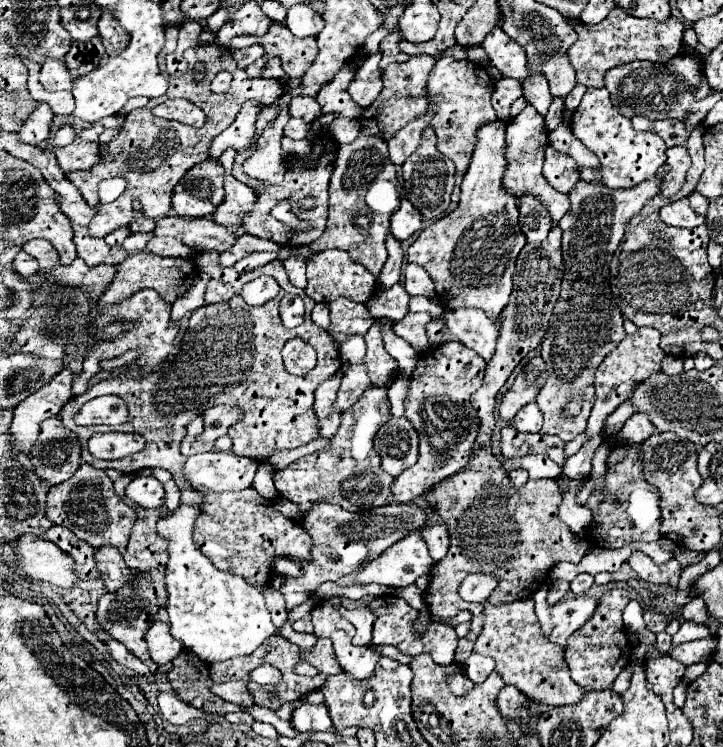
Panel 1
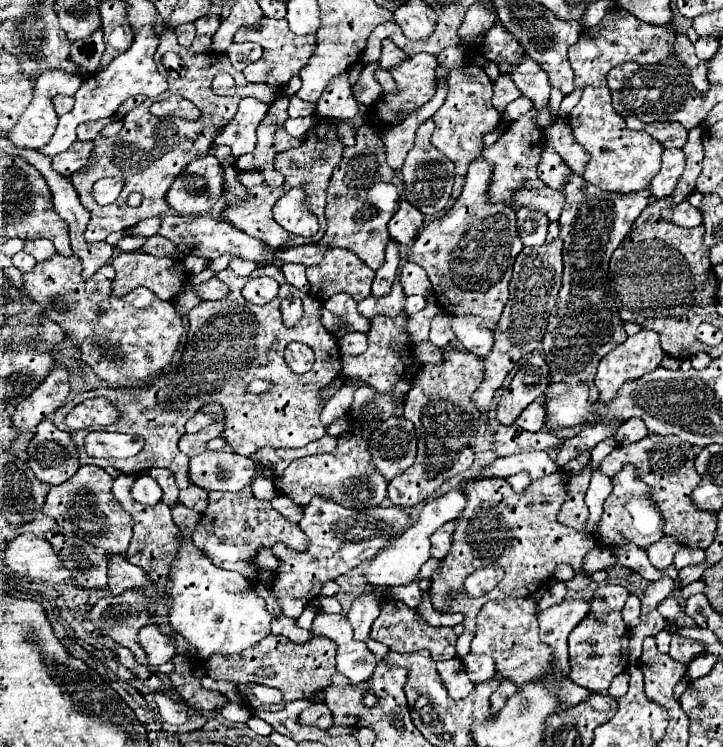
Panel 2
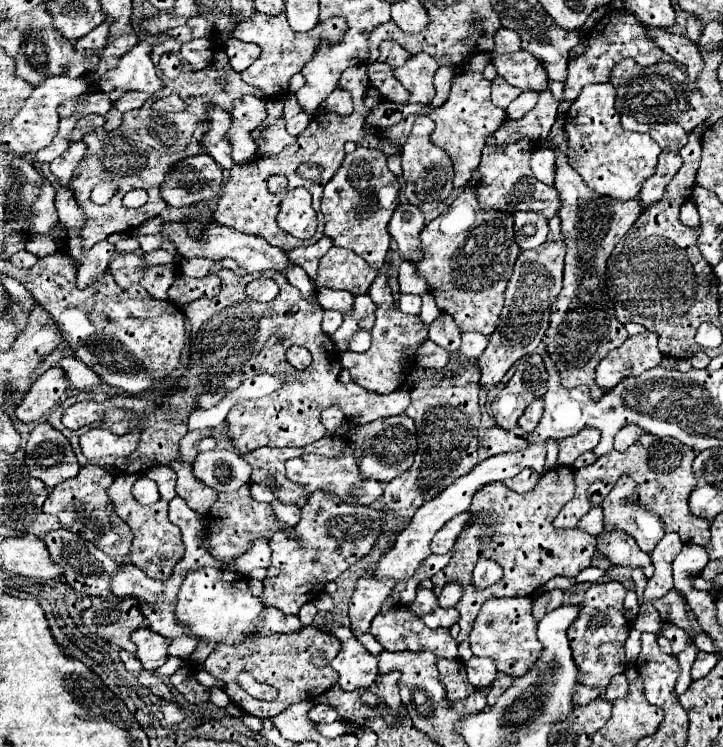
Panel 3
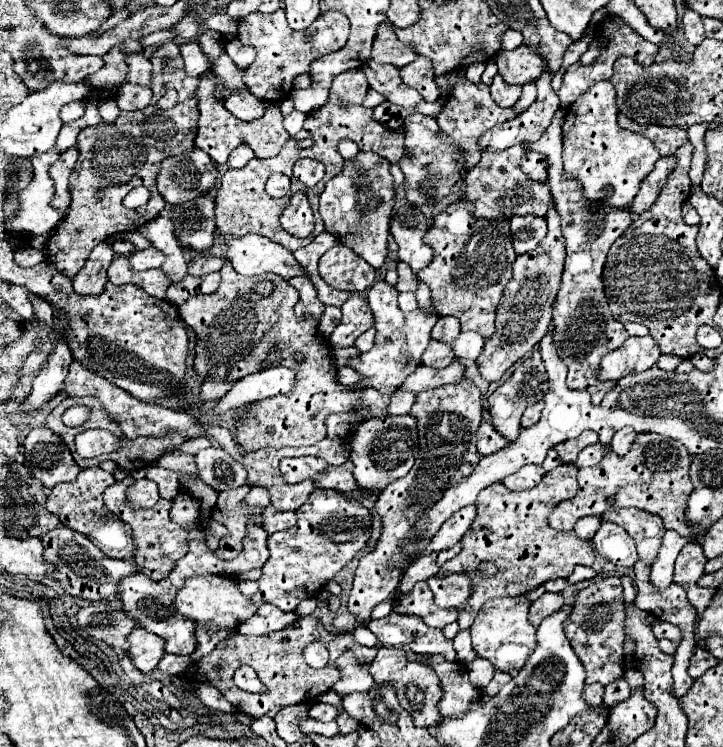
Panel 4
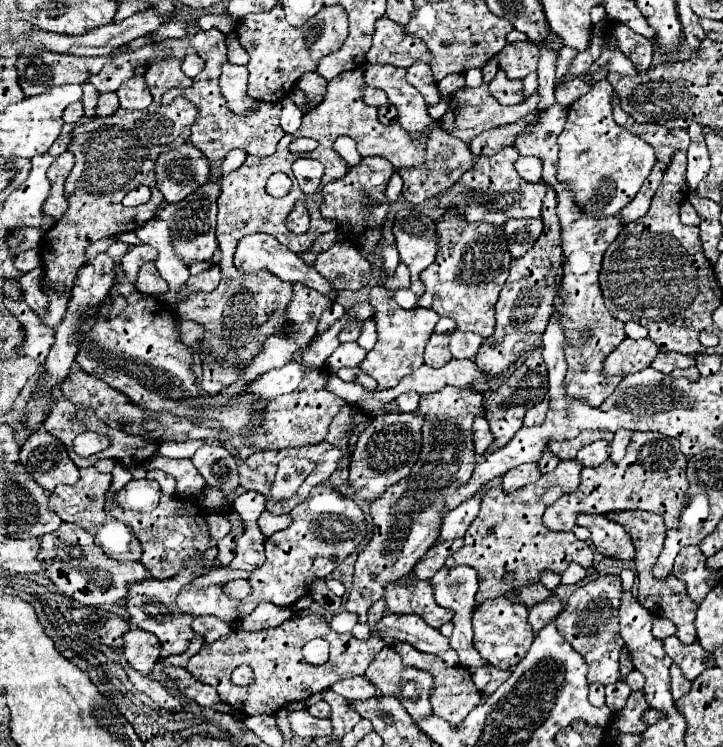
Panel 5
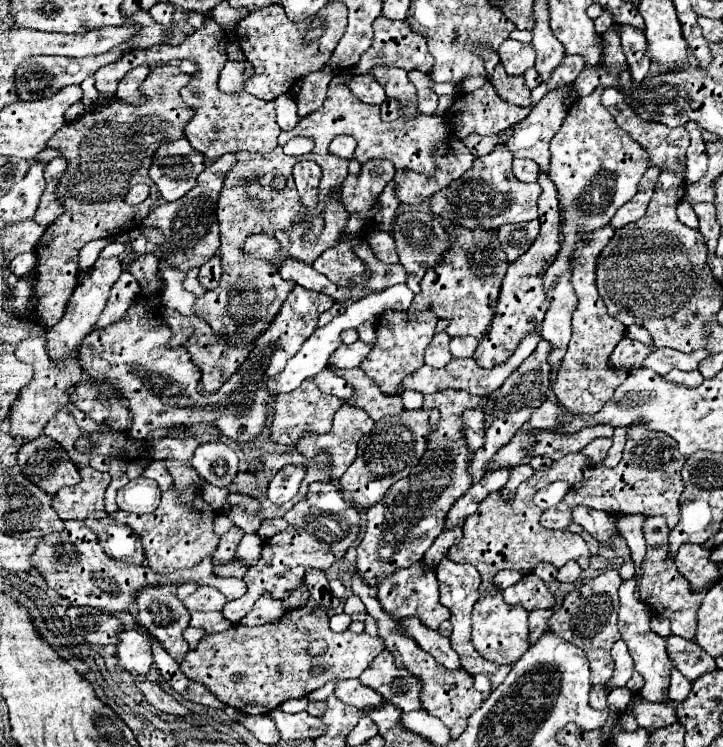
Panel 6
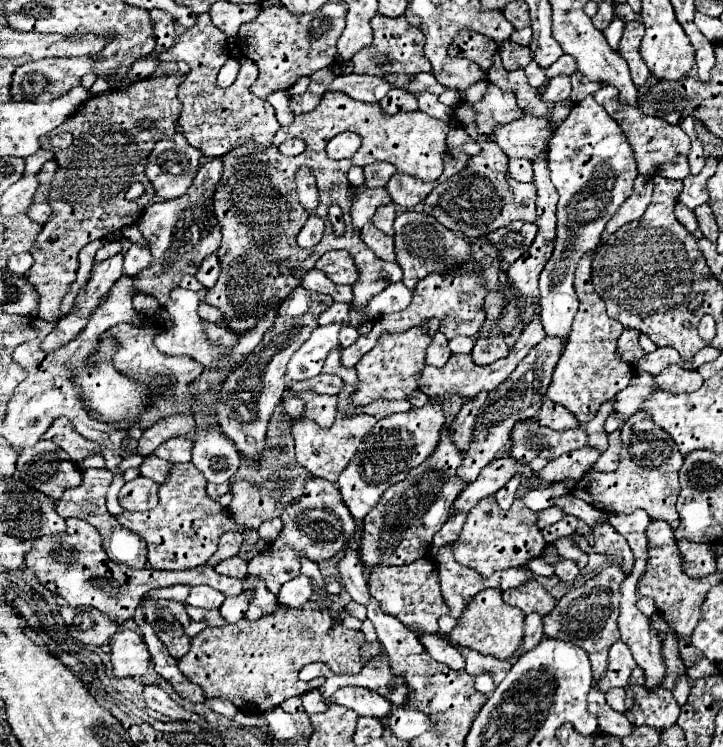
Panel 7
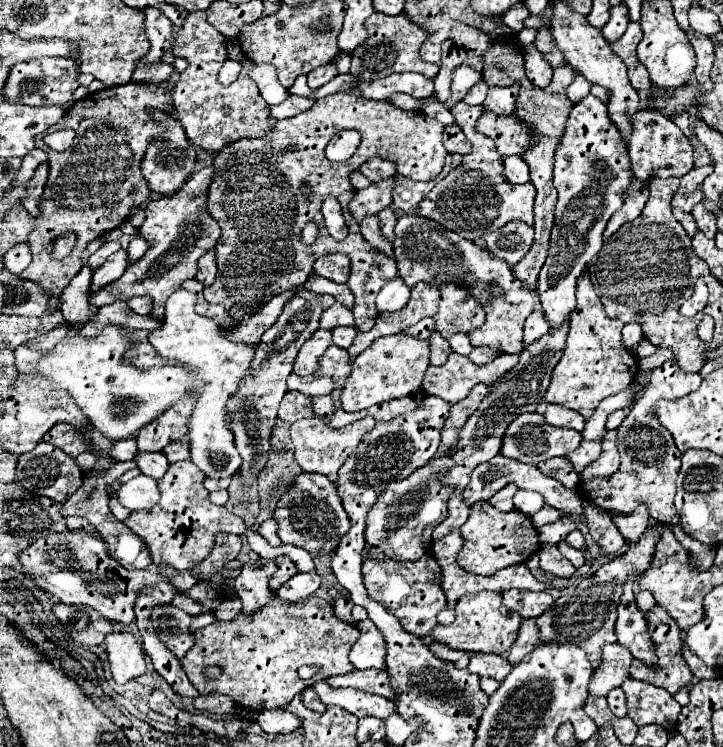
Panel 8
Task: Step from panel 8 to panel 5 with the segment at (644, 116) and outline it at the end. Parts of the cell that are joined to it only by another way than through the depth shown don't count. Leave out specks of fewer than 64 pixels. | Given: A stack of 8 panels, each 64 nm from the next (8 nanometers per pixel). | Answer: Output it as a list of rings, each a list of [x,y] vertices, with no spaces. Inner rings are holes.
[[[614,100],[614,120],[616,124],[620,124],[622,128],[630,130],[632,134],[638,134],[642,140],[646,140],[648,144],[652,144],[652,148],[656,150],[656,158],[660,162],[670,164],[672,154],[678,148],[688,148],[690,146],[690,138],[686,130],[668,130],[660,124],[638,124],[632,120],[632,116],[628,116],[618,100]]]

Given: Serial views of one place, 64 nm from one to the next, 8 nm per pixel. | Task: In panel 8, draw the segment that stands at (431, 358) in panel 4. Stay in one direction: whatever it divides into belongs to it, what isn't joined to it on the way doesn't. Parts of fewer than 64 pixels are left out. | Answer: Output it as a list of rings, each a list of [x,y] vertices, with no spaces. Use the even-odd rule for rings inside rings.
[[[434,332],[430,336],[430,364],[442,366],[450,354],[450,344],[446,338],[440,336],[440,332]]]

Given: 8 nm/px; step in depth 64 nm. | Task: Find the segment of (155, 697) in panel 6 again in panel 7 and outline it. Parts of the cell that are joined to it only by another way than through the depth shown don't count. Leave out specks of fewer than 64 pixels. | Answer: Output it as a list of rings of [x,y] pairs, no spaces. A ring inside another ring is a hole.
[[[144,686],[144,700],[146,700],[146,704],[152,708],[152,710],[156,710],[156,712],[160,712],[160,714],[166,714],[166,716],[170,716],[172,720],[194,720],[196,718],[196,714],[192,714],[192,712],[186,712],[180,704],[176,704],[162,688],[158,688],[158,686]]]

